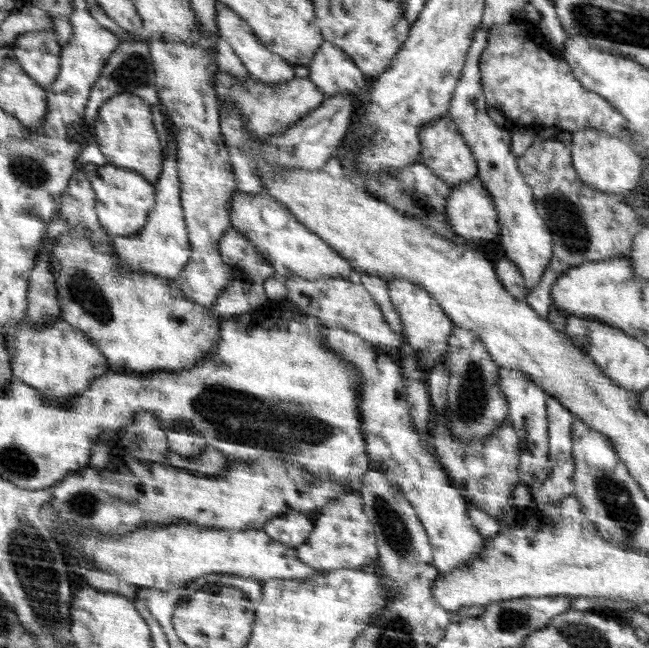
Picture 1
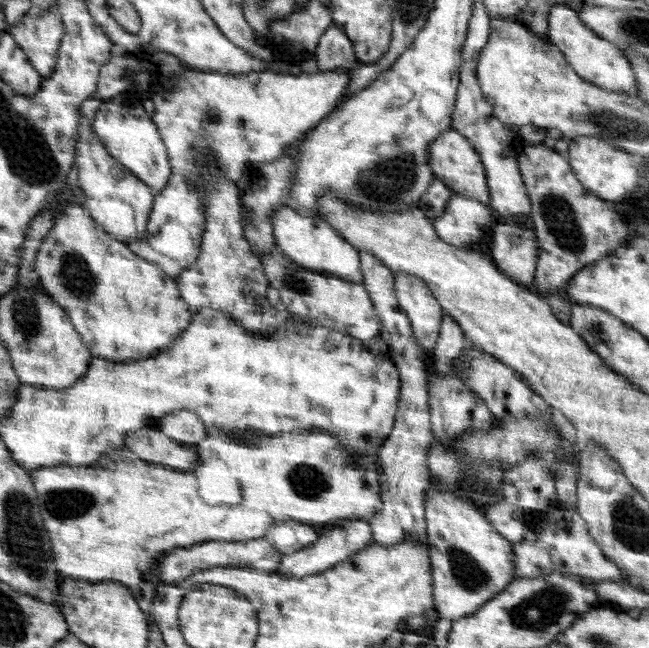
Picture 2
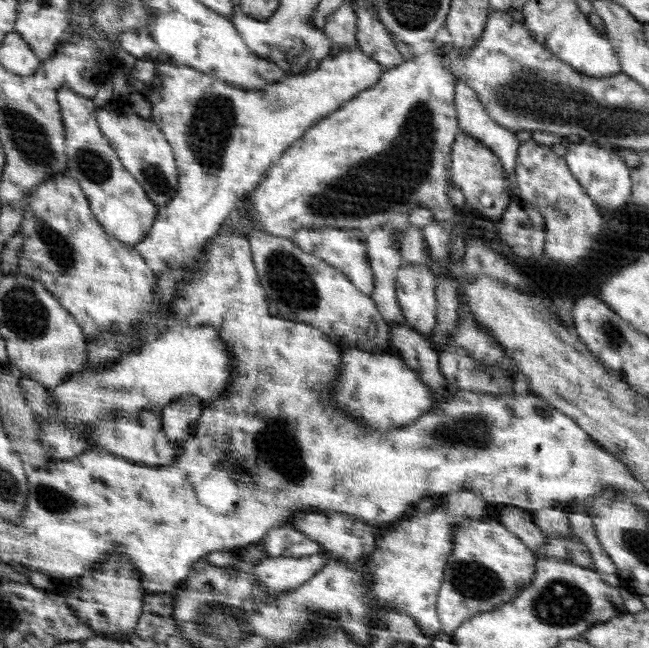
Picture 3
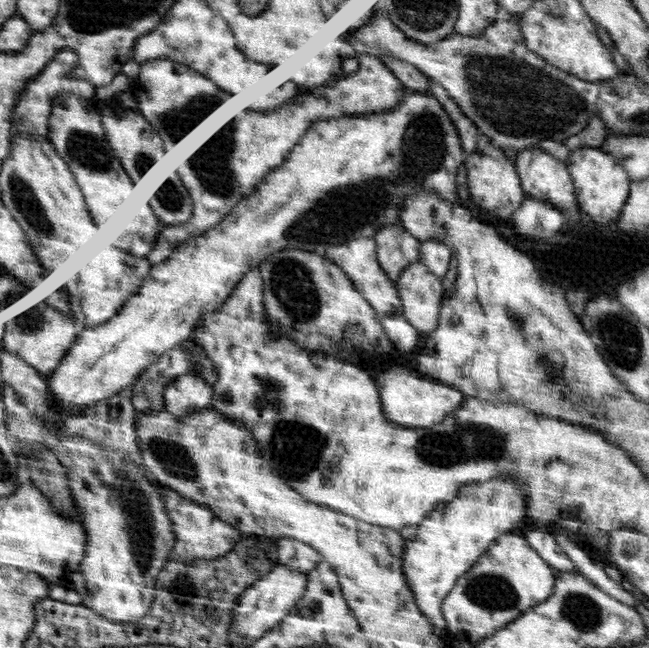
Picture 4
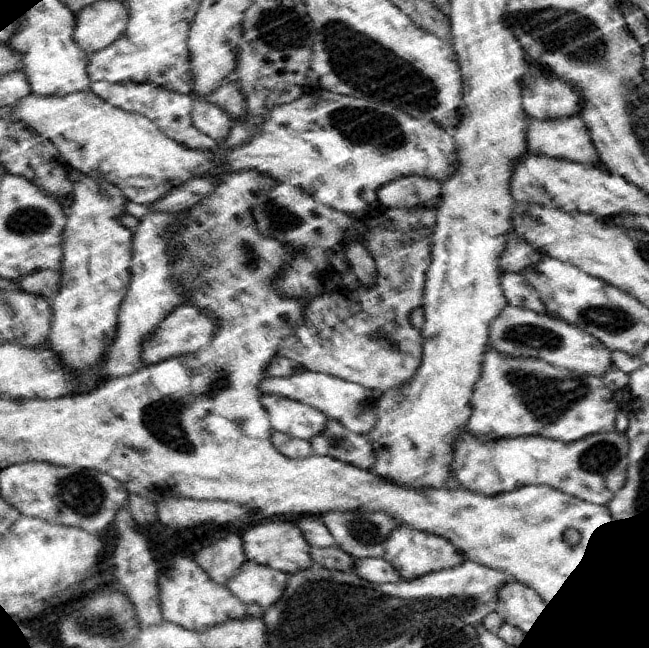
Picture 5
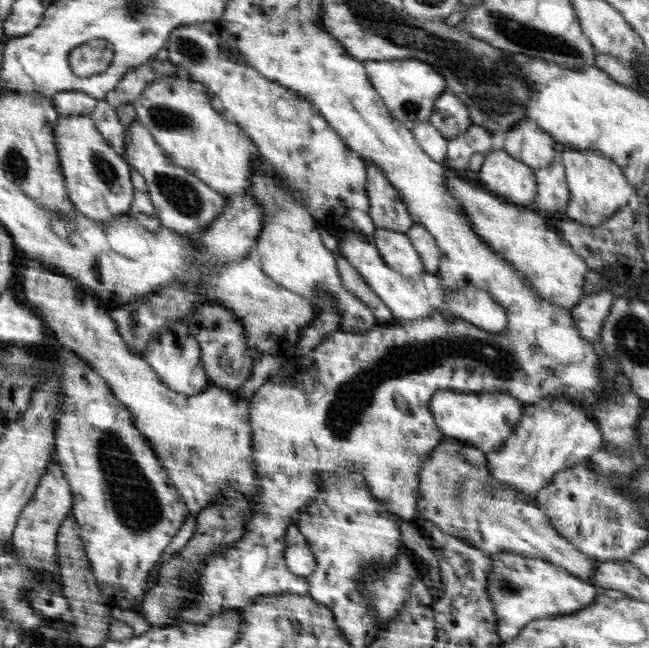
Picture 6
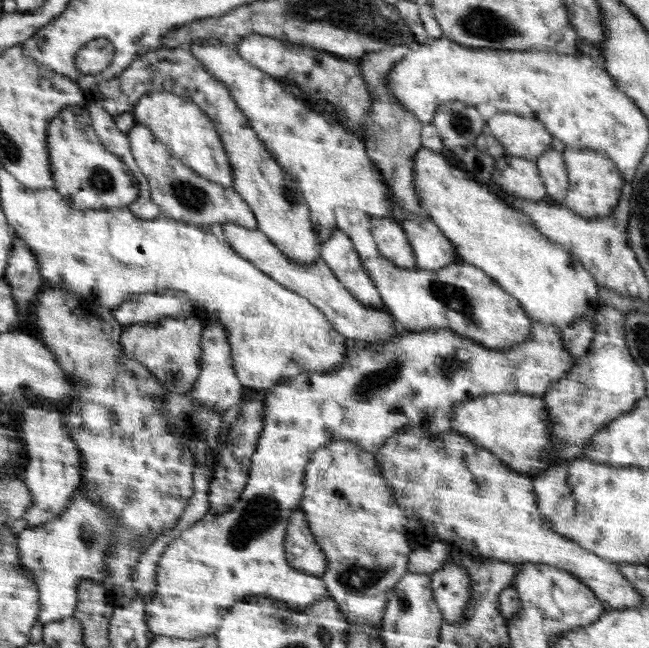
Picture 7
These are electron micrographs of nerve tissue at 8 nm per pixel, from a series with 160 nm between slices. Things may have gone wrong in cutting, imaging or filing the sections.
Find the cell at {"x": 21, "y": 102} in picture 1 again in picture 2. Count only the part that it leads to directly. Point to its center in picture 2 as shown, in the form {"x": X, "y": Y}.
{"x": 10, "y": 59}

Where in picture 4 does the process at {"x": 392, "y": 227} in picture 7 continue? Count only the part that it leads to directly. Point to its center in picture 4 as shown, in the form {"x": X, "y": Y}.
{"x": 422, "y": 291}

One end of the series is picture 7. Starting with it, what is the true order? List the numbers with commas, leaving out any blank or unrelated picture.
7, 6, 5, 4, 3, 2, 1

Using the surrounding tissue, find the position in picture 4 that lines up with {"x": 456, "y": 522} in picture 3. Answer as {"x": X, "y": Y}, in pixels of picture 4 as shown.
{"x": 462, "y": 530}

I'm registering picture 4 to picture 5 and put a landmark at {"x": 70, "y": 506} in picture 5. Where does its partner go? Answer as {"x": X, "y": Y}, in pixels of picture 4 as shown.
{"x": 642, "y": 339}

